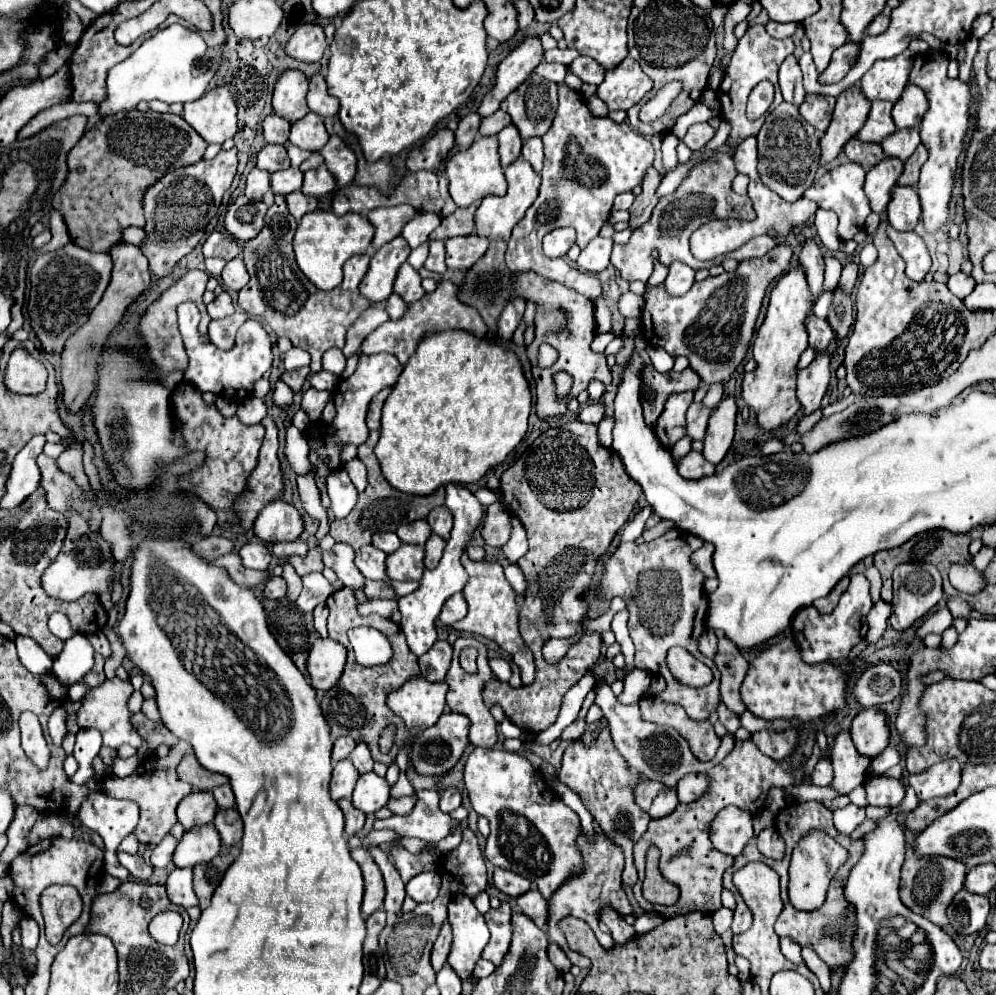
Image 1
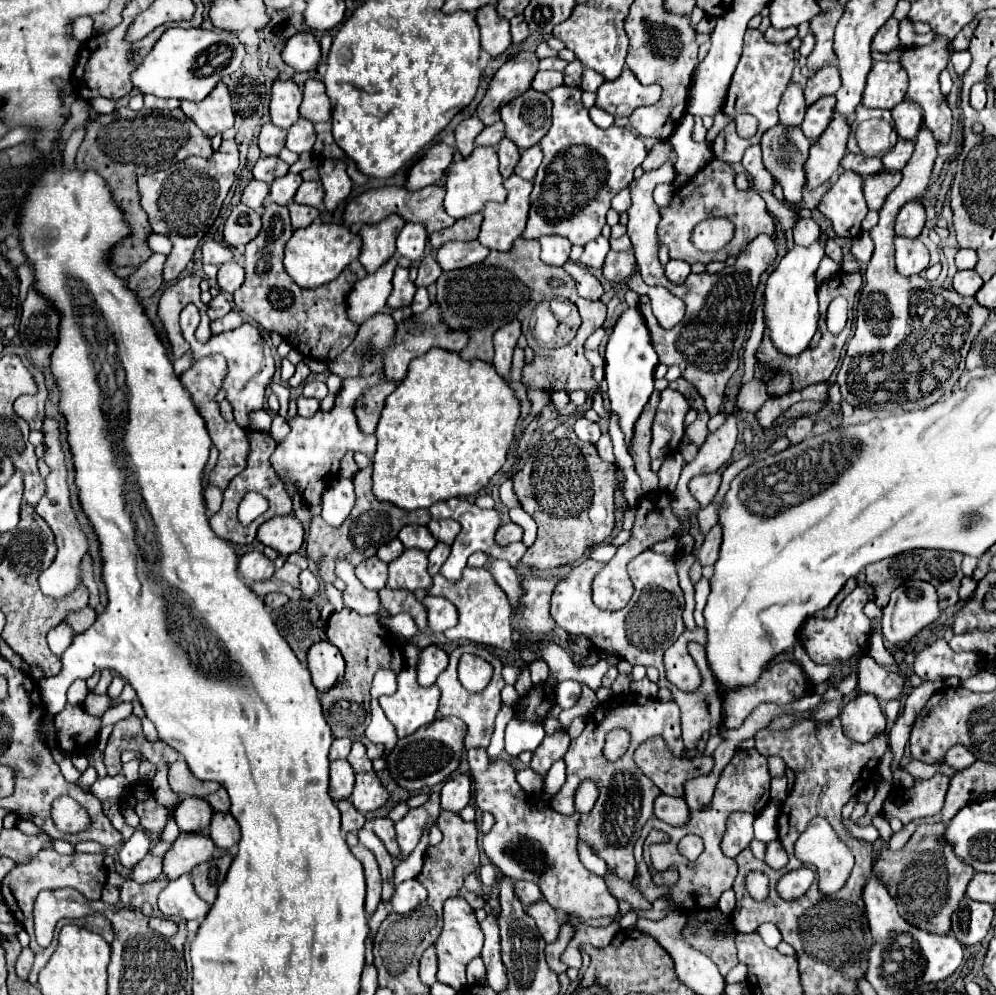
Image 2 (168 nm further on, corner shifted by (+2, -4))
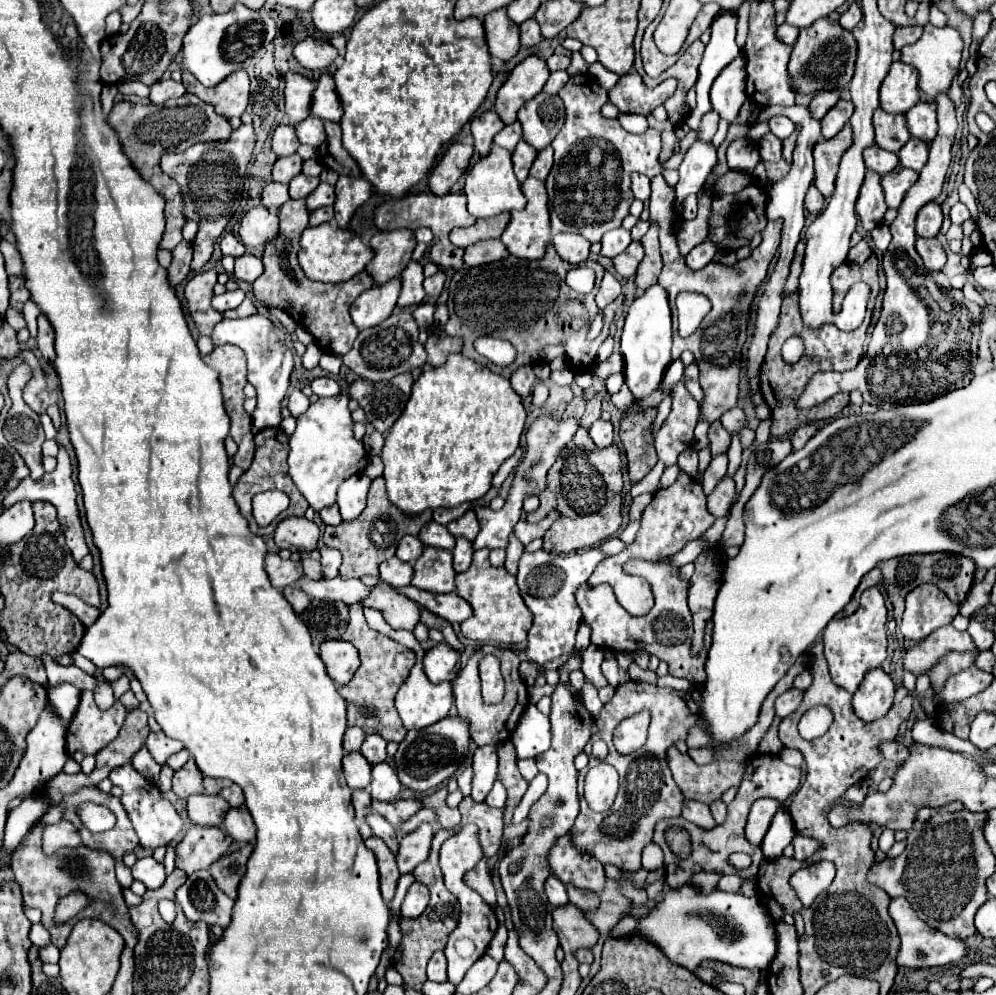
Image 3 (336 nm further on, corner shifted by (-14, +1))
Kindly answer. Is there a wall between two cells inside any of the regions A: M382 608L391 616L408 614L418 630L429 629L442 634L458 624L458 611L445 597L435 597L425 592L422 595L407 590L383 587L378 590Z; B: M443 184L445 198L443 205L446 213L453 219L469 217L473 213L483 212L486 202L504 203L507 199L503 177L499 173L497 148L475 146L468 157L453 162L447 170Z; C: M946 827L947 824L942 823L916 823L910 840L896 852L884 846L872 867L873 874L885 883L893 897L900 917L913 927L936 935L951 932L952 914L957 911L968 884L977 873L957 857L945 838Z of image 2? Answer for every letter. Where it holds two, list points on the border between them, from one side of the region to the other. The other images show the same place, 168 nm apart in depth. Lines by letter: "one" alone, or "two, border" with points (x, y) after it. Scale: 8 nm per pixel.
A: two, border (420, 597), (419, 599), (426, 611), (428, 628)
B: one
C: one

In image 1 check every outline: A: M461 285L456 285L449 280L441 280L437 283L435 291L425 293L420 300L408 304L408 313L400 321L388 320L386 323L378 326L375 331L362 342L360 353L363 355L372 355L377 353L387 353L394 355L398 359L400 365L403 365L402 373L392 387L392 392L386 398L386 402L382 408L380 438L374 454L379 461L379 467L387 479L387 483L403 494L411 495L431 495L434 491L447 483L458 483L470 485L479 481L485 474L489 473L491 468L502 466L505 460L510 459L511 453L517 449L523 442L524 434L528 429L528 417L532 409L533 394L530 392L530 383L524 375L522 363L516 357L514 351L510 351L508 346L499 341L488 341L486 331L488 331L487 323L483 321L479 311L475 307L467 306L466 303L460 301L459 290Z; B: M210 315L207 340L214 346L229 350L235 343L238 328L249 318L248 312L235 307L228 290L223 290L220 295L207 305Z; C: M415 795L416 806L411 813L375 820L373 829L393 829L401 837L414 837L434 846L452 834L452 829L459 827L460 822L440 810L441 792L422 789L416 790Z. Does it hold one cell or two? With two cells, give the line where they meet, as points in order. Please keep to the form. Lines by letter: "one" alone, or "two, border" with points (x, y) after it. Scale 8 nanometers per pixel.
A: two, border (484, 336), (465, 329), (431, 330), (419, 340), (405, 366)
B: two, border (236, 307), (228, 316), (211, 320)
C: one

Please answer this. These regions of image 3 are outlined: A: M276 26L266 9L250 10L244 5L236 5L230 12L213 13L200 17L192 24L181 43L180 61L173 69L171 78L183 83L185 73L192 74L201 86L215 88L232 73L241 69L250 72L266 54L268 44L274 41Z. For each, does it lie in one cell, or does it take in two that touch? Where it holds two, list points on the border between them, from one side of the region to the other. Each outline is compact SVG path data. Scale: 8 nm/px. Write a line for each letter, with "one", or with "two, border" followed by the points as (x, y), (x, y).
A: one

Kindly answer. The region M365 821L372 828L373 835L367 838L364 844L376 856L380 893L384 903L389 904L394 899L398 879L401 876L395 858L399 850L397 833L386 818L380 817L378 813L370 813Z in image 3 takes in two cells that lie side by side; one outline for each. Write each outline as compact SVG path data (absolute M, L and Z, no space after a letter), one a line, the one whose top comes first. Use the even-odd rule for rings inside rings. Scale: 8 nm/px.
M370 813L365 819L368 826L372 828L373 835L382 839L386 843L388 849L393 854L398 855L399 840L397 840L397 833L395 829L386 821L386 818L380 817L378 813Z
M372 835L364 841L372 853L376 856L378 871L380 893L384 899L384 903L389 904L394 899L398 879L400 879L400 871L396 863L395 854L388 849L386 843L377 836Z

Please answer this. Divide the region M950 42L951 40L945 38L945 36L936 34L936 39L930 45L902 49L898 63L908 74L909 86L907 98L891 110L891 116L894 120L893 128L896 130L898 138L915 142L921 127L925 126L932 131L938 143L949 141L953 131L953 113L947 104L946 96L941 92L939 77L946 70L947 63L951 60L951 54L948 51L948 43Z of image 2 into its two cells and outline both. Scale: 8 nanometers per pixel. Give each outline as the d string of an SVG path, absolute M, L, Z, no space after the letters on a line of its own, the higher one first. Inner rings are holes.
M936 34L936 39L930 45L906 47L900 53L898 63L902 65L906 74L908 74L909 86L907 89L907 100L917 103L923 112L923 126L928 128L934 134L938 143L949 141L952 125L952 110L947 104L947 98L941 92L941 83L939 77L946 70L947 63L951 60L951 54L948 51L948 43L951 40Z
M905 99L891 110L893 118L893 128L898 134L898 138L913 141L917 139L918 133L923 126L923 112L921 107Z

